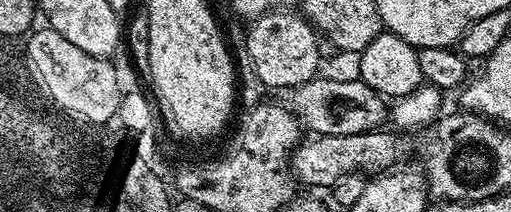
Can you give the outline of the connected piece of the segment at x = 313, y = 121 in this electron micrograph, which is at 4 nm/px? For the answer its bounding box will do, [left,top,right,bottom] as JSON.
[287,75,390,137]

